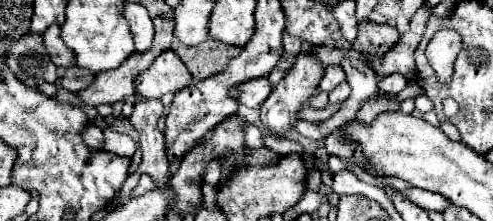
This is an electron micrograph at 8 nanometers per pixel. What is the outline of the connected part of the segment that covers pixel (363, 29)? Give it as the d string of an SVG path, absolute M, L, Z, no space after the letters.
M364 20L358 24L358 38L354 40L352 48L366 54L386 54L398 42L398 38L400 34L394 26Z

